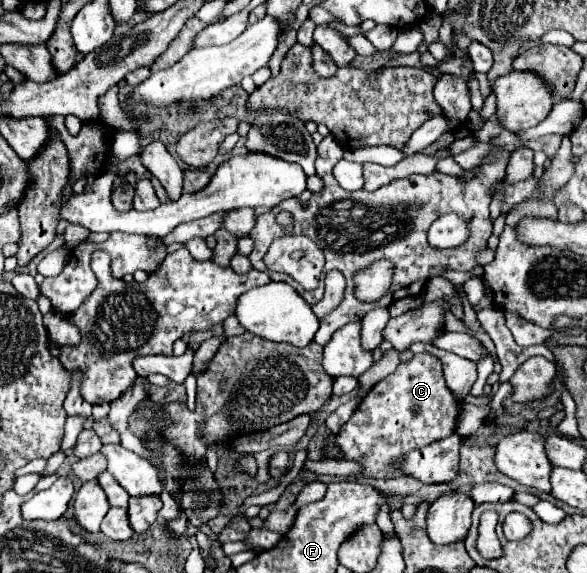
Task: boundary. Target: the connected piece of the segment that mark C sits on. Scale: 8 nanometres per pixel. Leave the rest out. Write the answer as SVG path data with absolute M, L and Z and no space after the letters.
M422 352L414 354L408 362L400 362L390 376L366 394L352 418L334 434L334 446L340 450L340 456L362 466L360 476L364 478L400 478L406 476L400 470L404 456L438 438L450 436L456 430L458 416L460 400L446 386L440 358Z

